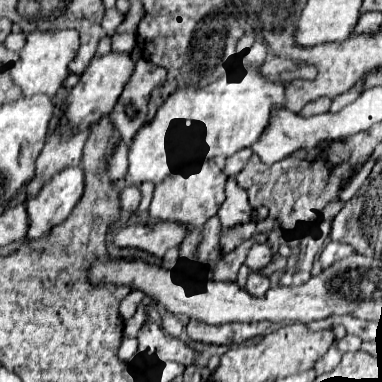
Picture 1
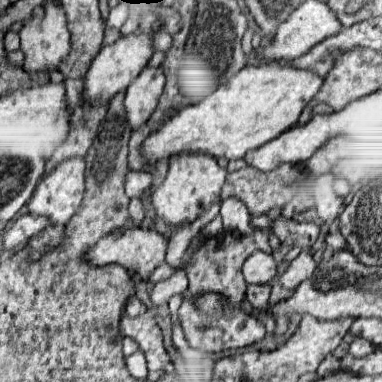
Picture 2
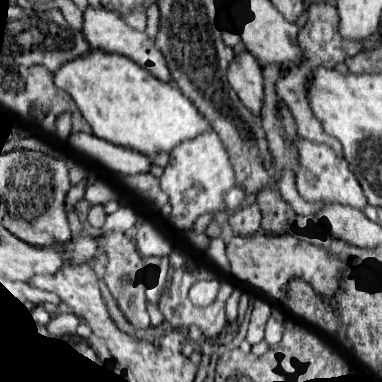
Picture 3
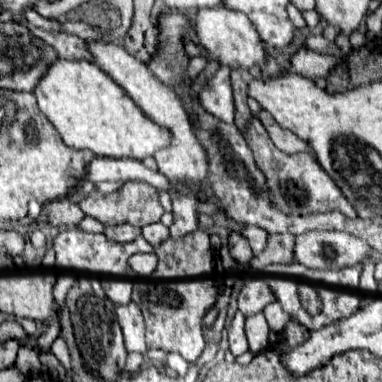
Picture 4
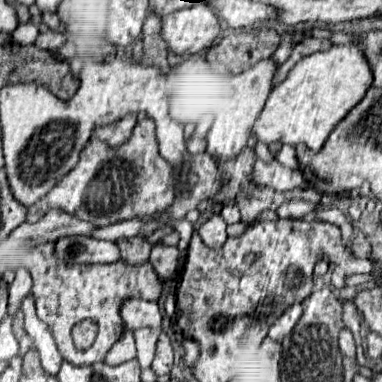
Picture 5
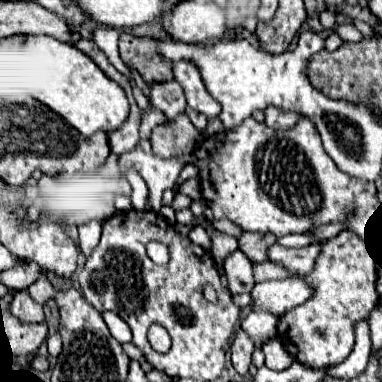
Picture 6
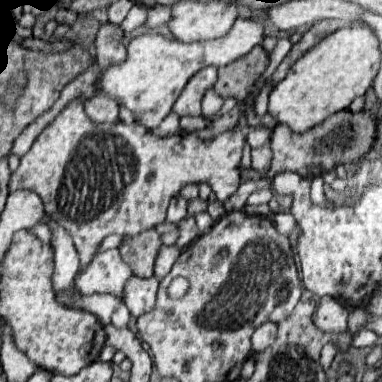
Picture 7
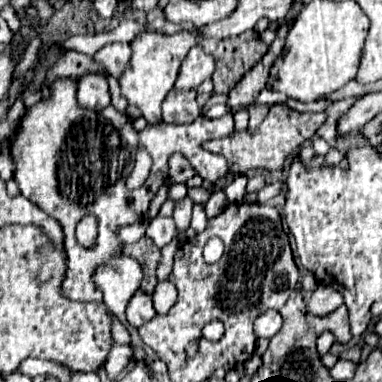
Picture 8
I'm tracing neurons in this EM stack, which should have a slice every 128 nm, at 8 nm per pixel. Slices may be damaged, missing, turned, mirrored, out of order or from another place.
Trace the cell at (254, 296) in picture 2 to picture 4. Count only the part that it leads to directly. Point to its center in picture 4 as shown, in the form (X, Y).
(132, 325)

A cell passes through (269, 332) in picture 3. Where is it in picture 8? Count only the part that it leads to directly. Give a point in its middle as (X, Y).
(120, 282)

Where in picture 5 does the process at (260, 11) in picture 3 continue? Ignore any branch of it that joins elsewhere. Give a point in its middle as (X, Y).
(193, 29)

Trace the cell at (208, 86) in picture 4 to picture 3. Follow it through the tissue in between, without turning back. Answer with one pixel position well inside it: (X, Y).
(243, 73)

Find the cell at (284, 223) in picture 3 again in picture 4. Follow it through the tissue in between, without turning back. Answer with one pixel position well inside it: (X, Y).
(256, 239)

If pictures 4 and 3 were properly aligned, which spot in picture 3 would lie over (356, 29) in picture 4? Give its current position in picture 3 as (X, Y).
(378, 11)

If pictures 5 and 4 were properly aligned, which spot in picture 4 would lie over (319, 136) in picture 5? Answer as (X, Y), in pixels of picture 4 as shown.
(78, 146)

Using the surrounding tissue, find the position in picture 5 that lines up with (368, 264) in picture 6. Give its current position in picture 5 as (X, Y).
(32, 274)

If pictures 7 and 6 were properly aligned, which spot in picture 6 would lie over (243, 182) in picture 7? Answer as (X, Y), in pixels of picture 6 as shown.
(138, 182)

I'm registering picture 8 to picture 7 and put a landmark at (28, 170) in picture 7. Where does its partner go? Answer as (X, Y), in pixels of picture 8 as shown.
(21, 163)

